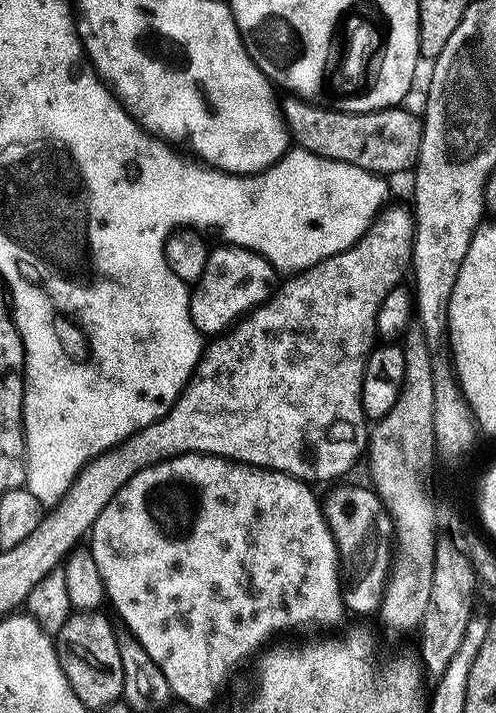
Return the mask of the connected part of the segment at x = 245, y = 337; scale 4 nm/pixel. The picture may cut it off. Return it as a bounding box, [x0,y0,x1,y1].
[98,207,416,482]

